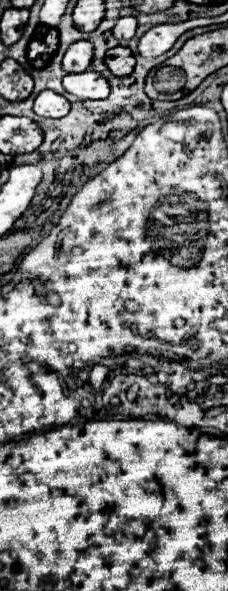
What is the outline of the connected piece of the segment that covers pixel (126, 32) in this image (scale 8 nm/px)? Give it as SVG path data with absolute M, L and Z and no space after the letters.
M126 16L126 18L120 18L118 24L114 26L114 36L122 42L130 40L134 34L136 34L136 28L138 28L138 20L134 16Z

